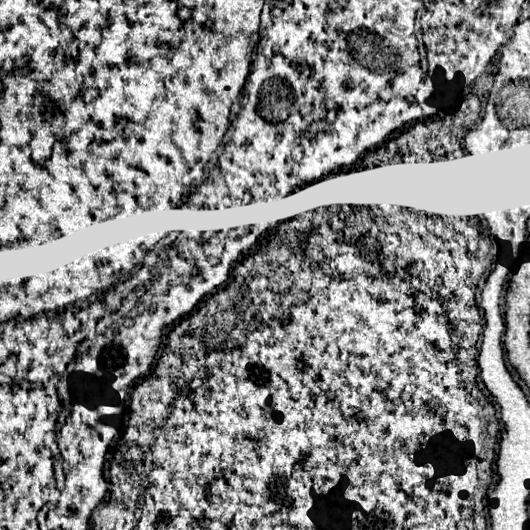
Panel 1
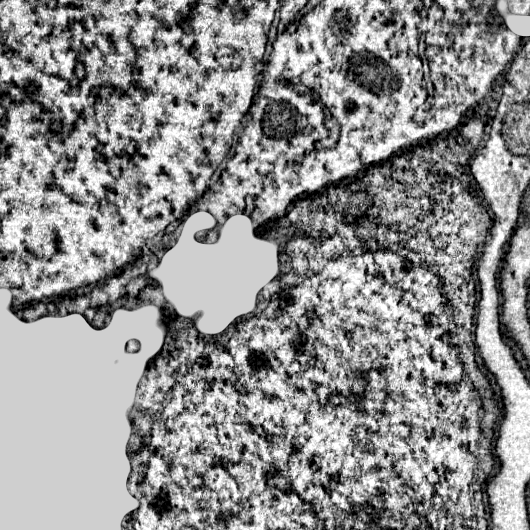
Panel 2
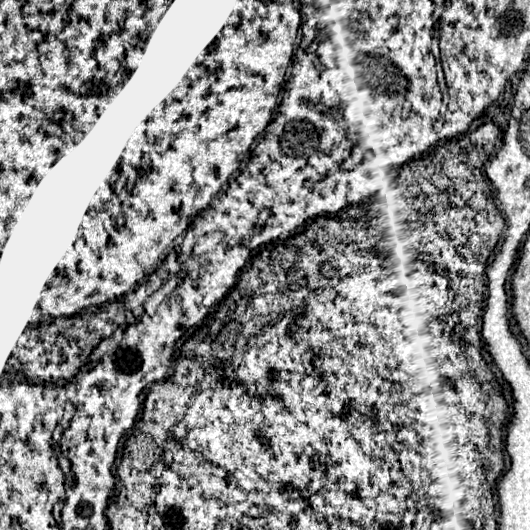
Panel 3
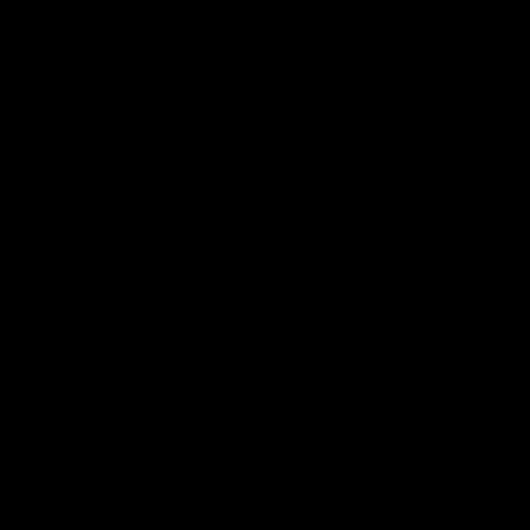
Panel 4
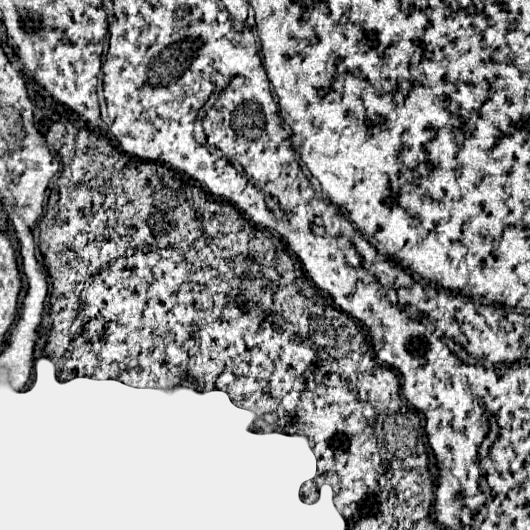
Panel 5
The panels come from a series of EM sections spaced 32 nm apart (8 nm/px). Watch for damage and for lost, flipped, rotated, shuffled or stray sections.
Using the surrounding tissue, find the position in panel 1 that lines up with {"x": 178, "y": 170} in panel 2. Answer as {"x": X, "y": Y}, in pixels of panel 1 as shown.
{"x": 175, "y": 155}

